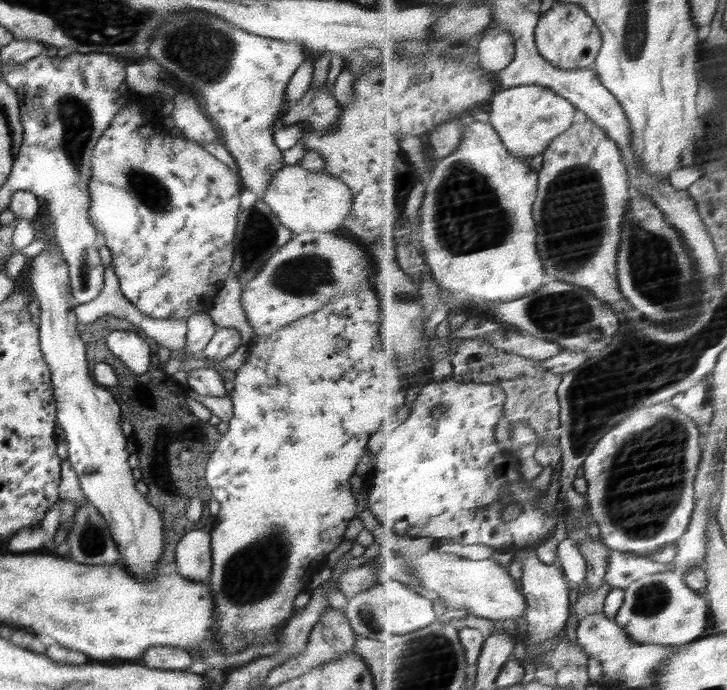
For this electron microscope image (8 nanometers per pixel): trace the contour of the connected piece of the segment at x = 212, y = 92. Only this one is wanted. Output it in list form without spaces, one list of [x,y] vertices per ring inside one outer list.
[[[190,9],[174,11],[166,17],[166,21],[150,37],[148,57],[154,58],[173,78],[202,98],[202,110],[212,120],[219,141],[227,148],[240,169],[238,174],[242,189],[253,191],[258,195],[258,201],[261,201],[272,176],[284,166],[282,150],[274,143],[275,122],[286,104],[284,96],[287,84],[304,61],[304,47],[298,42],[253,35],[218,15]]]

